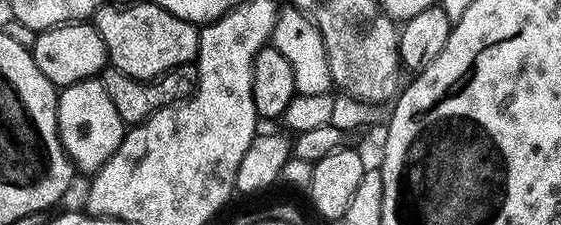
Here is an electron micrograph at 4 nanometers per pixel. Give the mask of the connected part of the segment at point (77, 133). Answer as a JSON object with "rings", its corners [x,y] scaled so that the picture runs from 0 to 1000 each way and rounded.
{"rings":[[[171,338],[105,404],[102,542],[109,640],[141,769],[173,769],[207,680],[225,591],[223,542],[214,533],[182,356]]]}

